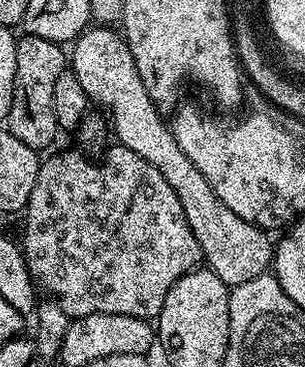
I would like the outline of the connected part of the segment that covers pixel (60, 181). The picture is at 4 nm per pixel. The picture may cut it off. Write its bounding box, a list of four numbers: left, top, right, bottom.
[21,144,203,320]

